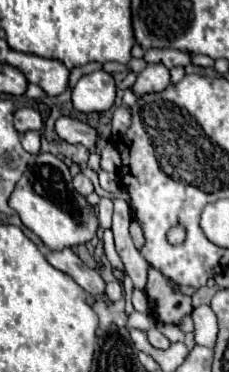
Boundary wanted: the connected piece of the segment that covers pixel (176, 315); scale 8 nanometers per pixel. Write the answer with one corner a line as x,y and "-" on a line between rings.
152,269
148,271
148,285
146,295
154,303
156,319
162,323
178,325
180,319
188,313
192,313
192,303
188,295
178,295
174,291
174,283
166,279
160,271

